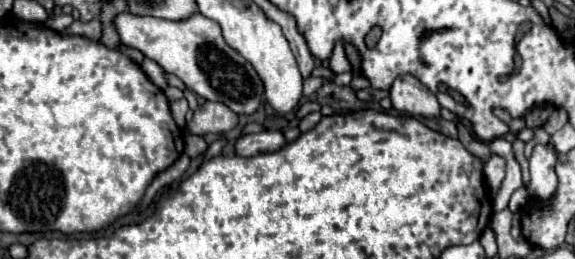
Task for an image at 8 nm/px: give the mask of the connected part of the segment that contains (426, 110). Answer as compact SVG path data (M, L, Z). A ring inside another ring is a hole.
M402 74L394 80L390 88L392 108L398 112L406 112L410 116L432 118L440 114L440 104L436 96L412 74Z

